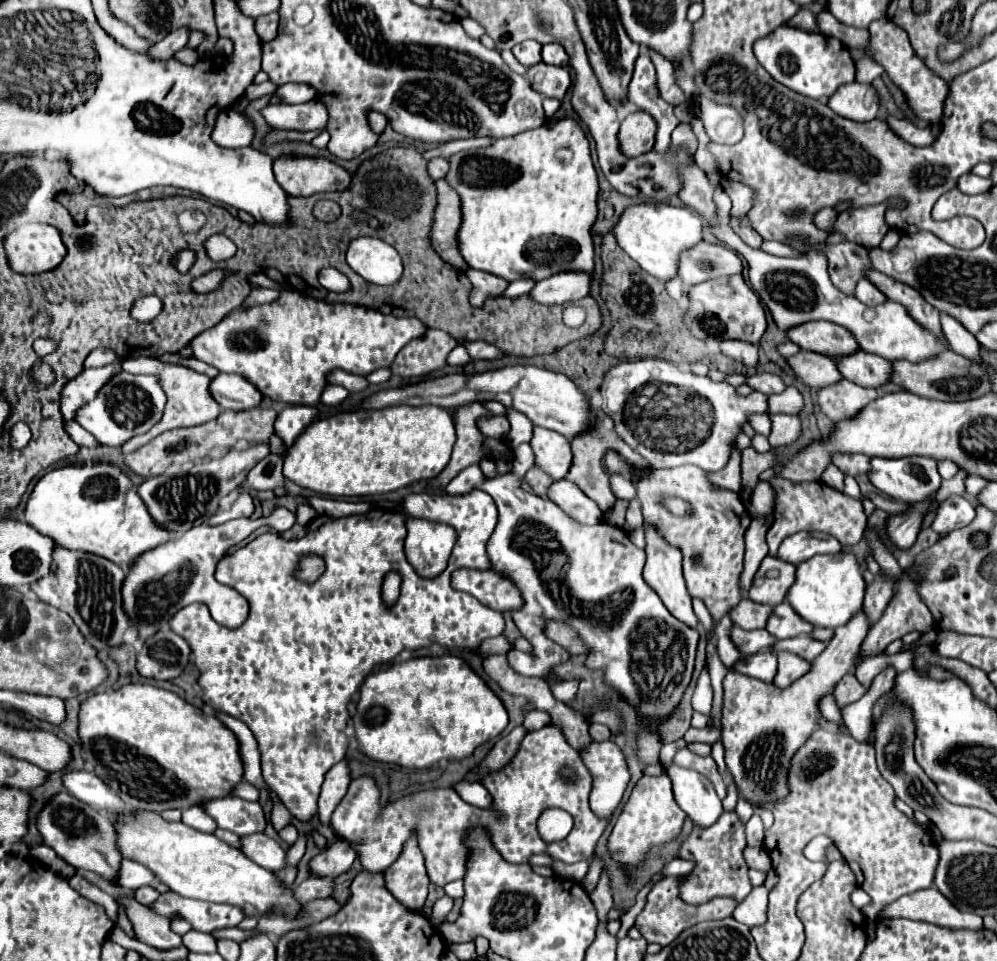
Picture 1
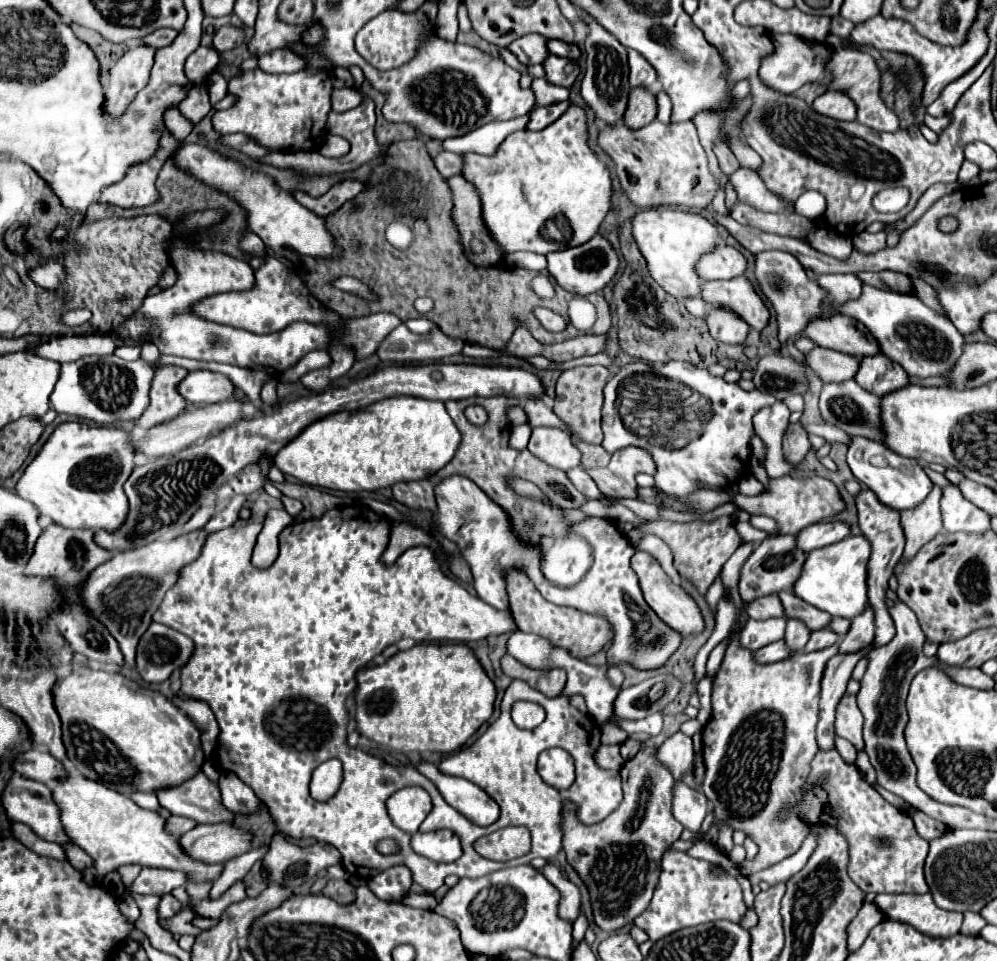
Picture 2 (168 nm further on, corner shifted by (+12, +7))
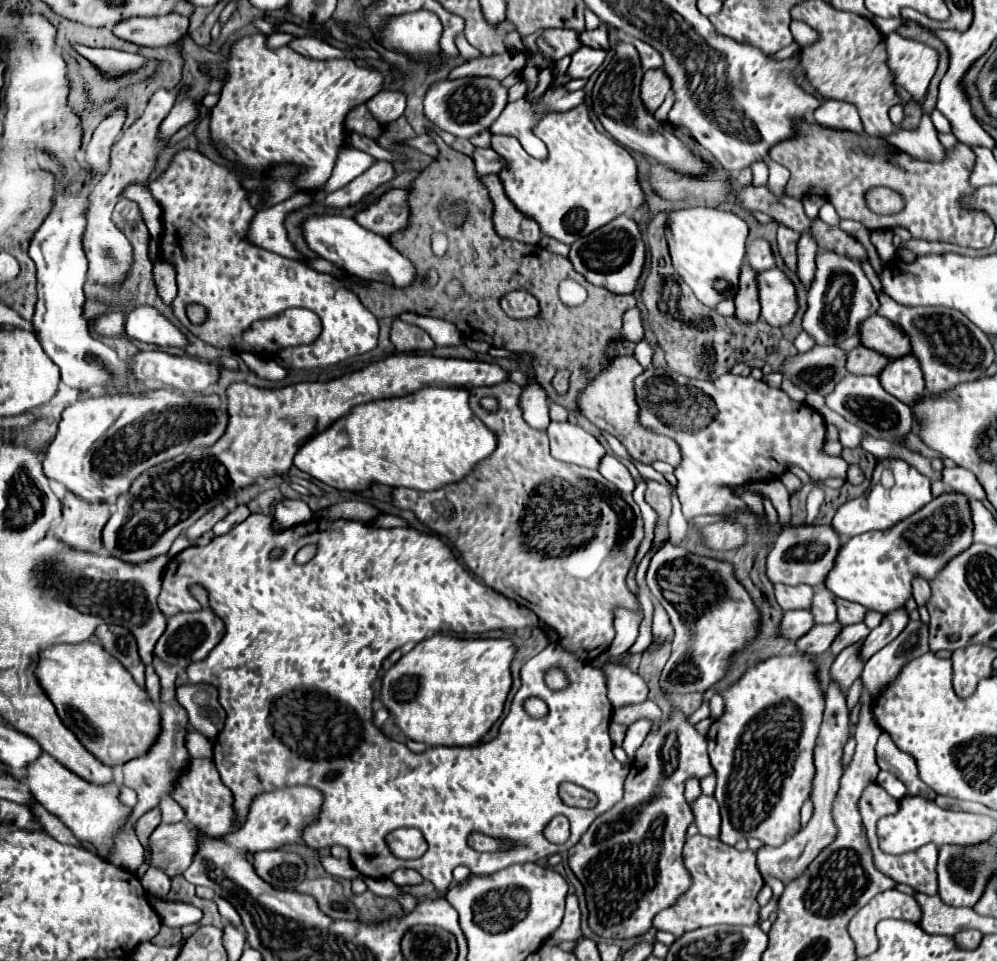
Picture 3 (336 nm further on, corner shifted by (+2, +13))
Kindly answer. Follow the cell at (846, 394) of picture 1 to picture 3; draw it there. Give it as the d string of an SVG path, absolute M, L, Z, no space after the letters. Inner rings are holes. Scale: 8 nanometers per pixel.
M847 374L837 386L835 390L825 398L827 406L831 410L835 410L837 414L841 414L847 422L863 428L867 434L875 436L875 438L883 438L883 440L891 440L891 442L901 442L911 430L913 430L913 412L909 406L905 406L901 400L897 400L895 396L887 394L877 376L855 376L855 374Z

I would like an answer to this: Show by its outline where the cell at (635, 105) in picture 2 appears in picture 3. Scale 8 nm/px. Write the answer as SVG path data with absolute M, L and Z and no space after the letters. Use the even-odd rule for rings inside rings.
M663 70L645 72L641 82L641 100L649 110L649 114L655 114L655 110L663 104L669 90L671 90L671 78Z

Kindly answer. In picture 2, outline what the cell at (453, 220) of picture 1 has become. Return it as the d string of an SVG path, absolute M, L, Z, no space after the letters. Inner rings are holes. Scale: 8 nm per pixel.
M453 176L447 180L453 192L453 222L457 224L461 244L465 246L465 252L469 260L477 266L489 266L503 260L505 252L499 252L499 246L495 240L491 240L491 234L487 228L483 228L483 216L481 216L481 204L479 204L479 192L475 192L473 184L463 180L461 176Z

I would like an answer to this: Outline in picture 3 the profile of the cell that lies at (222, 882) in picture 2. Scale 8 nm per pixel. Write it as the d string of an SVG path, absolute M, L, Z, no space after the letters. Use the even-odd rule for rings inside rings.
M217 896L217 898L215 898L215 904L219 906L221 916L223 916L231 926L235 926L235 928L239 928L239 926L241 926L241 916L239 916L239 912L231 906L231 902L227 902L225 898Z

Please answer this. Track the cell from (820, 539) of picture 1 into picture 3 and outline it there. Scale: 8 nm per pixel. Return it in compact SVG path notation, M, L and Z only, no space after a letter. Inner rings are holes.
M877 458L875 468L873 468L873 480L871 480L871 486L869 486L867 494L861 496L861 498L849 500L847 504L843 504L837 510L837 514L833 516L833 530L843 540L853 538L853 536L863 534L863 532L869 532L869 530L885 530L885 528L897 524L899 520L905 520L913 512L921 510L925 504L929 504L929 500L933 500L933 494L931 494L931 480L927 476L923 476L921 472L917 472L913 466L909 466L903 460ZM883 468L893 470L893 476L895 476L895 486L893 488L883 488L881 486Z

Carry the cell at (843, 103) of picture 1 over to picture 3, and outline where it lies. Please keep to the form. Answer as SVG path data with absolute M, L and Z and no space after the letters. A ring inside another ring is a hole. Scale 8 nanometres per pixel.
M823 100L821 106L815 110L815 120L823 126L837 130L853 130L853 132L863 130L857 108L841 100Z

